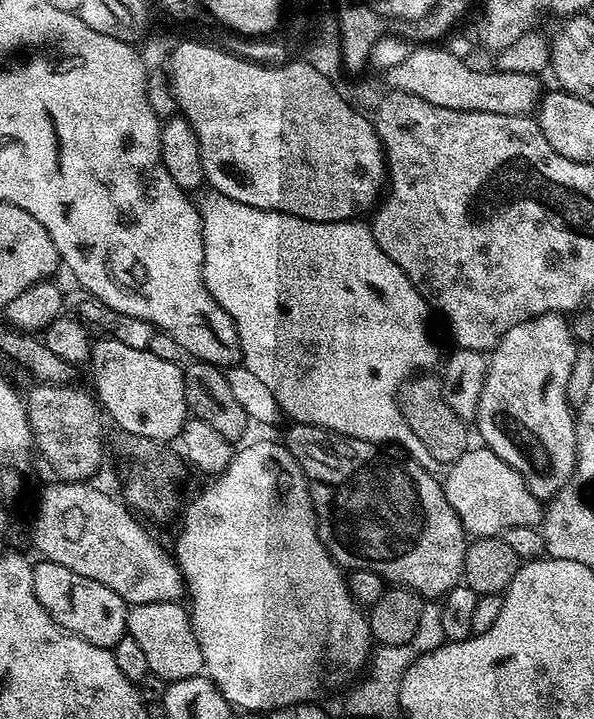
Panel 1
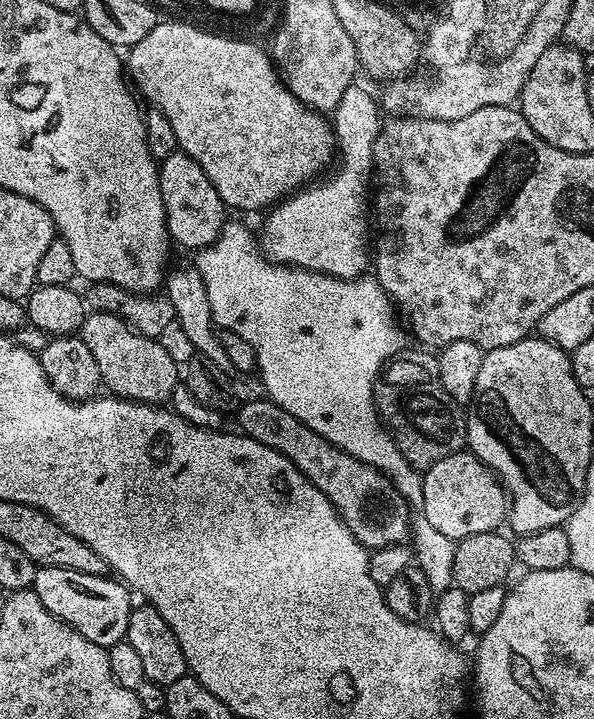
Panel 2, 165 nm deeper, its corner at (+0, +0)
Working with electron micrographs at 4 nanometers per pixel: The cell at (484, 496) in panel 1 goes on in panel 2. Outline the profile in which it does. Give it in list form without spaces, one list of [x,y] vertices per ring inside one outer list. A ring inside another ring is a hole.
[[[465,450],[434,462],[434,466],[423,469],[422,518],[446,534],[446,538],[459,542],[474,534],[497,531],[505,523],[510,501],[504,485],[496,473],[491,472],[480,459]]]

